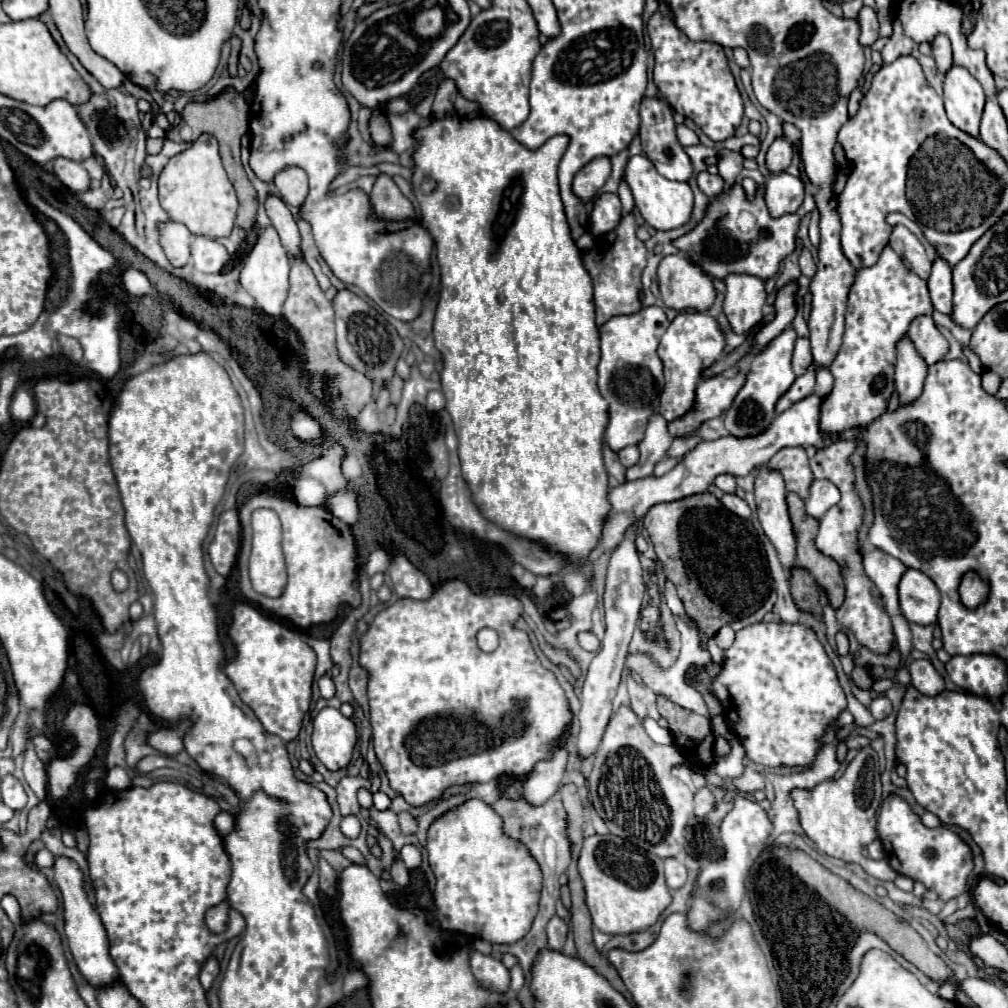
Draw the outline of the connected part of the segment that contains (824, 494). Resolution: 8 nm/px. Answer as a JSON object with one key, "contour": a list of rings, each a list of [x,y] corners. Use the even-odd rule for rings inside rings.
{"contour":[[[814,480],[810,486],[810,496],[806,500],[806,512],[820,518],[828,508],[840,502],[840,490],[828,480]]]}

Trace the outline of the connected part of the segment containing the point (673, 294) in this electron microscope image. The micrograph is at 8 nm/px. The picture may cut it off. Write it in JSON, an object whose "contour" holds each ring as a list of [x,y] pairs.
{"contour":[[[680,254],[662,258],[658,266],[658,286],[662,302],[678,312],[706,312],[712,308],[716,296],[712,280]]]}

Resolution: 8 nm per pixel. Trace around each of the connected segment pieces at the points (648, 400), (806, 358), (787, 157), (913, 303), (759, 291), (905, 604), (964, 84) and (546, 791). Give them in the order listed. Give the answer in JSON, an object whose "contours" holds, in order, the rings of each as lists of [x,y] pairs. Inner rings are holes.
{"contours":[[[[644,306],[628,316],[614,316],[600,326],[602,360],[598,364],[598,386],[608,402],[608,426],[604,440],[612,450],[638,444],[644,436],[648,418],[658,412],[664,390],[664,364],[658,356],[658,344],[668,330],[670,320],[660,306]]],[[[798,338],[794,346],[794,356],[792,356],[792,368],[800,376],[812,362],[812,352],[810,352],[810,340],[808,338]]],[[[784,138],[774,140],[774,144],[770,146],[770,150],[766,154],[768,172],[770,174],[780,174],[790,166],[790,162],[792,162],[792,146]]],[[[890,246],[884,248],[874,266],[856,270],[854,284],[848,292],[842,346],[830,364],[834,390],[822,402],[820,428],[824,432],[842,432],[854,426],[862,428],[886,412],[888,400],[894,392],[896,342],[908,332],[908,326],[916,316],[932,312],[934,306],[926,280],[912,274],[904,262],[900,262],[900,256],[890,250]]],[[[732,274],[726,278],[724,314],[734,334],[748,334],[762,320],[764,302],[766,292],[760,278],[746,274]]],[[[908,568],[900,578],[898,598],[906,620],[916,624],[936,622],[936,614],[940,608],[940,592],[924,572]]],[[[952,66],[944,78],[944,106],[948,120],[962,132],[980,138],[984,104],[986,94],[976,78],[968,70]]],[[[554,746],[552,756],[538,762],[530,772],[528,780],[522,786],[522,796],[532,804],[544,804],[550,796],[556,794],[562,774],[566,770],[568,750],[566,746]]]]}

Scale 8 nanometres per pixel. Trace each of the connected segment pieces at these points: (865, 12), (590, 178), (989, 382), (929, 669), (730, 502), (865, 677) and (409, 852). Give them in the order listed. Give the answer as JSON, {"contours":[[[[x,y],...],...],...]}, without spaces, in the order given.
{"contours":[[[[862,8],[858,14],[858,24],[860,24],[860,44],[862,46],[872,46],[878,40],[878,18],[872,8]]],[[[596,158],[592,162],[588,162],[576,176],[572,182],[572,192],[584,202],[588,204],[598,190],[604,186],[604,182],[610,176],[610,158]]],[[[988,370],[982,375],[982,387],[987,393],[995,395],[1000,387],[1001,380],[1002,378],[999,375]]],[[[914,660],[908,670],[912,676],[912,686],[916,686],[922,694],[936,696],[944,690],[944,680],[930,660]]],[[[724,494],[724,496],[722,496],[722,504],[724,504],[730,512],[734,512],[736,516],[740,516],[740,518],[750,518],[750,508],[748,508],[748,504],[746,504],[740,496],[736,496],[736,494]]],[[[868,666],[866,668],[854,668],[854,672],[850,676],[852,676],[852,680],[860,688],[872,688],[872,684],[874,684],[874,676],[870,674],[870,668]]],[[[404,846],[400,850],[400,858],[402,858],[402,862],[406,864],[408,870],[414,870],[414,868],[420,866],[420,852],[418,852],[416,846]]]]}

